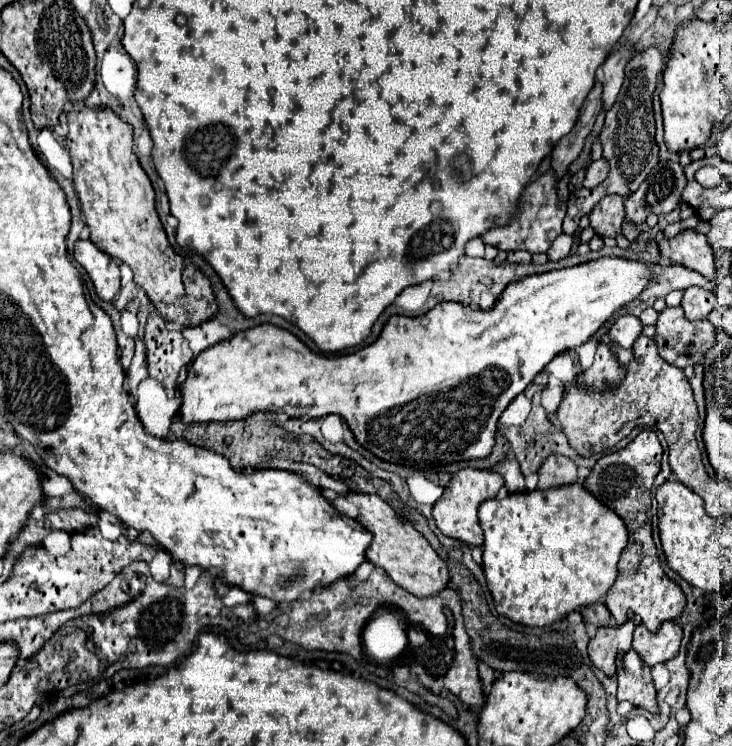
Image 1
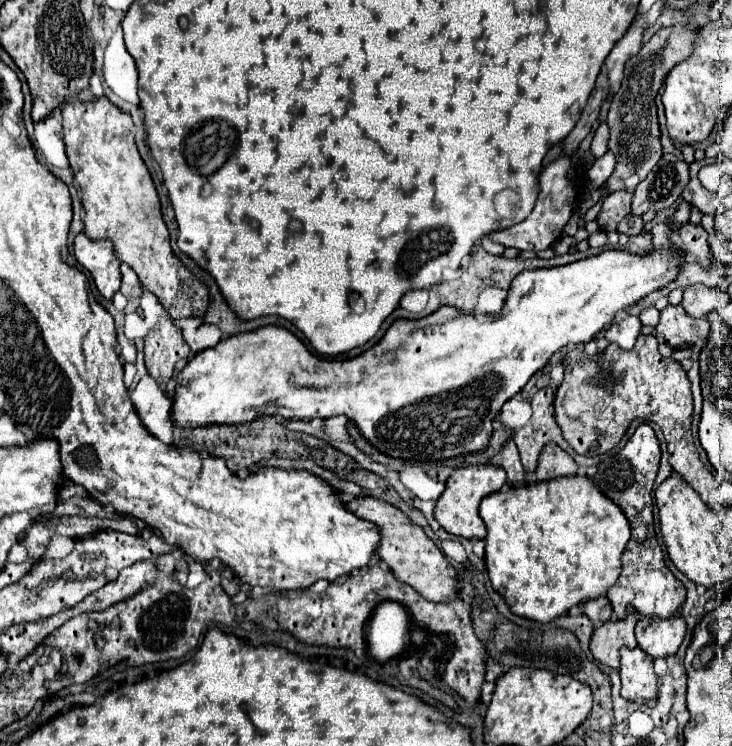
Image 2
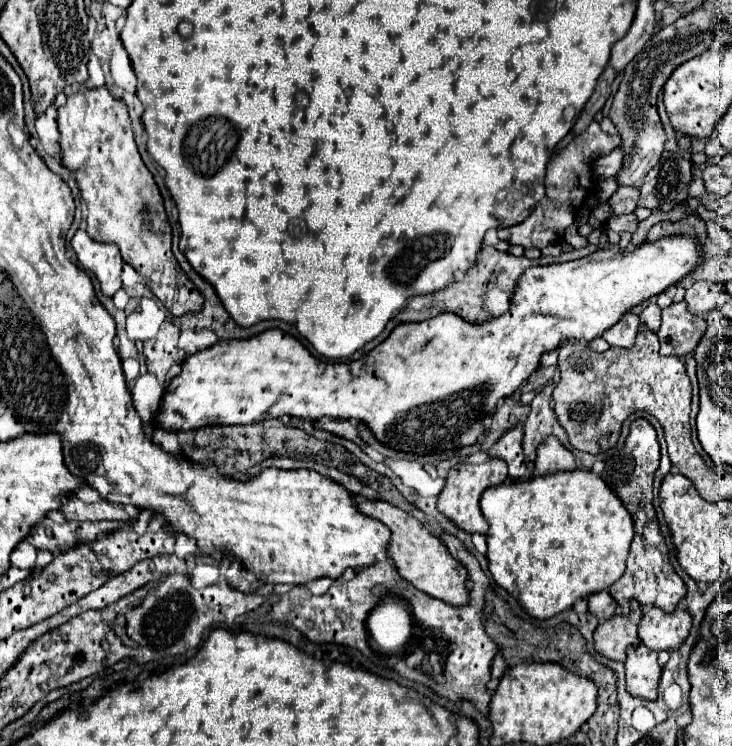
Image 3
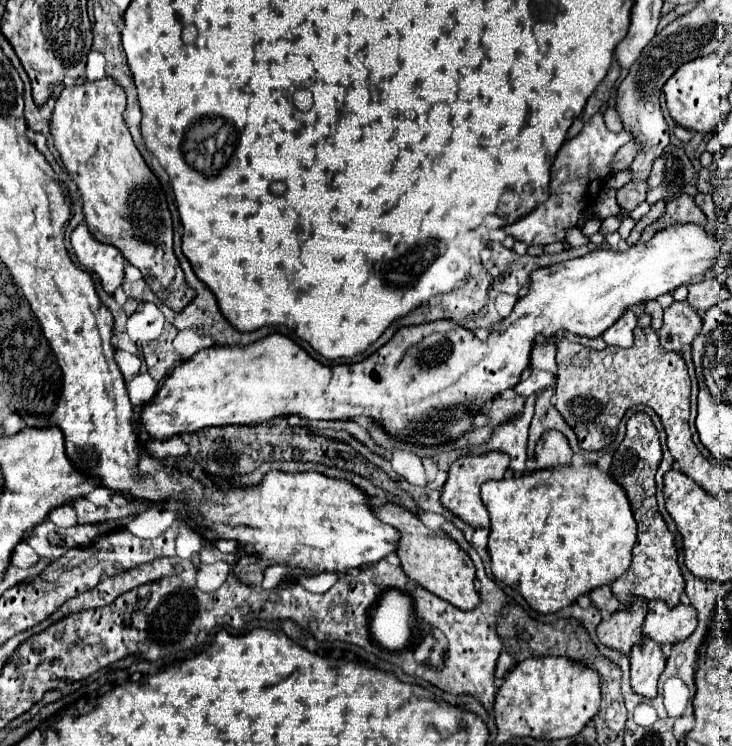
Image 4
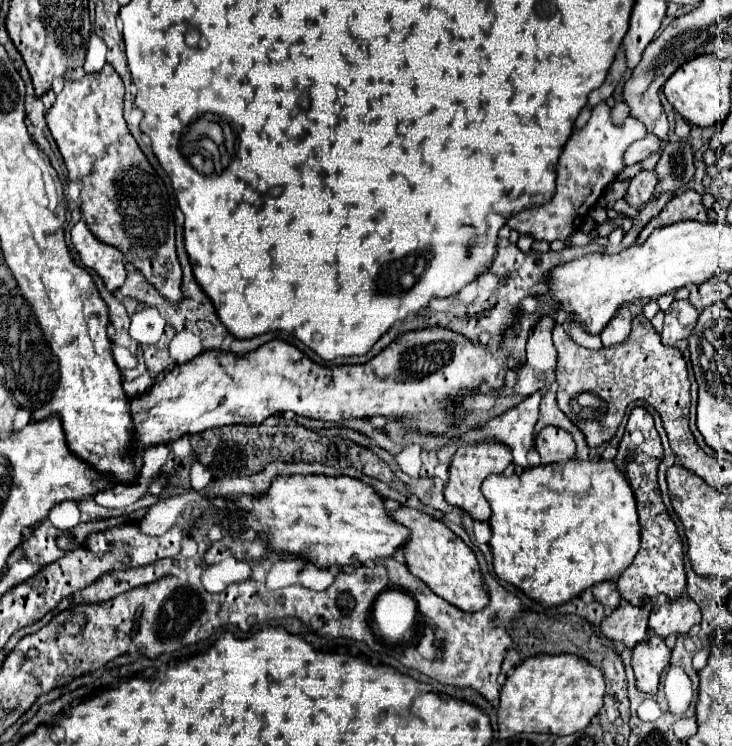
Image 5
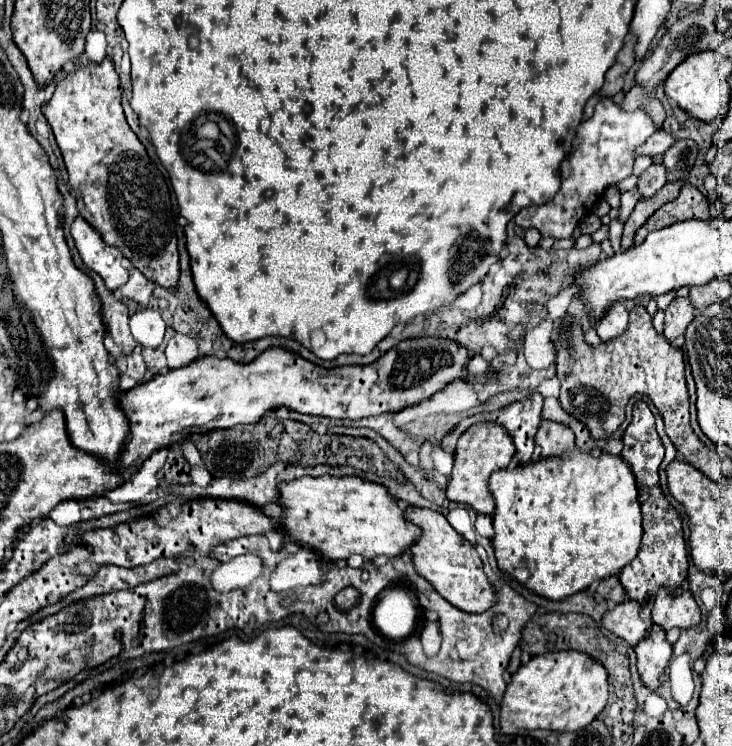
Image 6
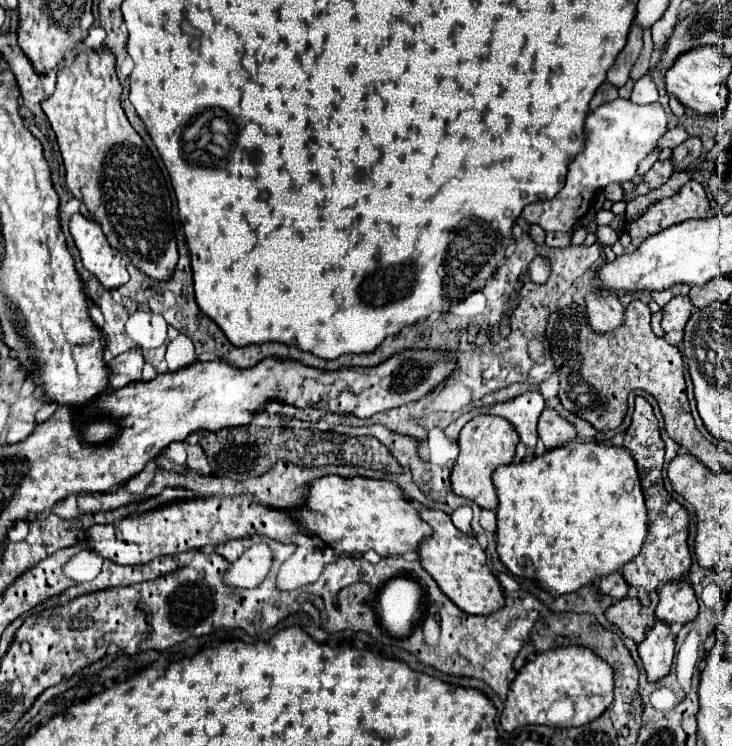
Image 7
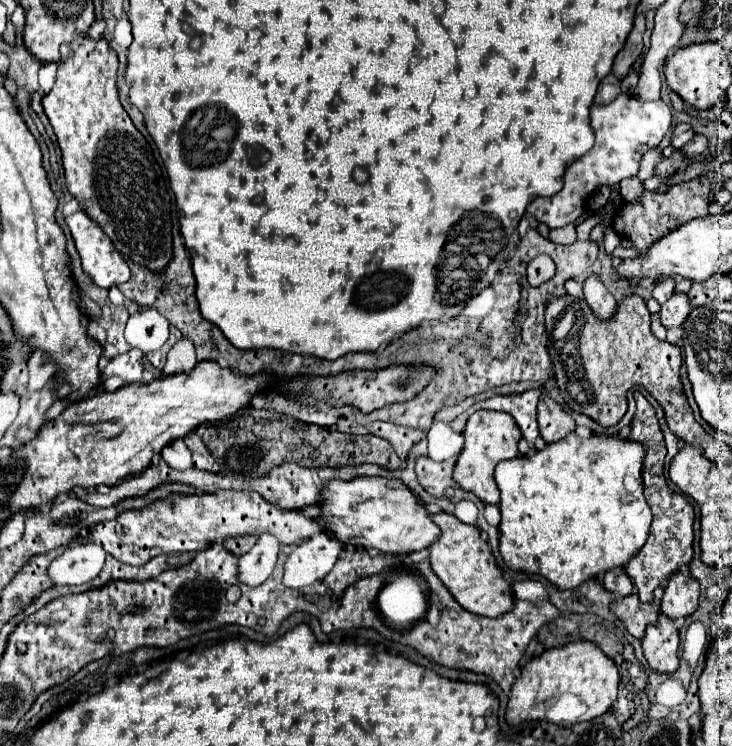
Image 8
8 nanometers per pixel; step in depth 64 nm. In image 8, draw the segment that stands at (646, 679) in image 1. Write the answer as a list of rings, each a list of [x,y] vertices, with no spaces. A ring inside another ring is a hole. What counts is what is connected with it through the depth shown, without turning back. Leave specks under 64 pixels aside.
[[[662,614],[656,626],[648,626],[642,638],[642,648],[652,670],[674,672],[680,664],[680,632],[676,630],[672,618]]]

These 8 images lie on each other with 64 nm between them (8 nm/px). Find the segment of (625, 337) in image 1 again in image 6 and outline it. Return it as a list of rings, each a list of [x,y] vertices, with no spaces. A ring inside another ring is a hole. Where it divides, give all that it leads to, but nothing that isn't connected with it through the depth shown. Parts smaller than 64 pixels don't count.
[[[614,302],[604,312],[604,316],[594,322],[594,330],[598,332],[600,340],[604,340],[604,342],[622,334],[626,326],[628,326],[628,310],[624,308],[624,304],[618,304],[618,302]]]

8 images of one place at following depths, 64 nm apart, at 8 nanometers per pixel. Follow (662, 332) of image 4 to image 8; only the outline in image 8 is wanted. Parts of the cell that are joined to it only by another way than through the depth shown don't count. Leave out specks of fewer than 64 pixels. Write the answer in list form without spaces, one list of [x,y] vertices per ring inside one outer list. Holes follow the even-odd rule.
[[[676,292],[668,302],[662,304],[662,310],[660,310],[660,322],[662,322],[666,328],[682,326],[684,320],[688,318],[690,310],[692,310],[692,308],[690,308],[688,296],[682,294],[682,292]]]

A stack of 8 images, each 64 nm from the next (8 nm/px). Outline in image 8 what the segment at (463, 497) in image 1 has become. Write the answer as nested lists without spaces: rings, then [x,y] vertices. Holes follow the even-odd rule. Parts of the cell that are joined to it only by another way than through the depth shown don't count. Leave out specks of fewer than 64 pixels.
[[[476,410],[464,428],[464,448],[458,456],[456,468],[454,468],[454,480],[468,492],[474,492],[482,502],[486,504],[498,504],[500,490],[494,482],[494,468],[500,460],[508,460],[518,456],[518,442],[522,438],[520,426],[508,412],[498,410]]]

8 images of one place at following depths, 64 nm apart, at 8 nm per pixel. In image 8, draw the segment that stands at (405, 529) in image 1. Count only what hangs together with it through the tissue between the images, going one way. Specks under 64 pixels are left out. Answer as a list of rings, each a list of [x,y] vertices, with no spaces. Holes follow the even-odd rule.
[[[432,514],[432,520],[440,526],[440,540],[430,546],[430,564],[432,570],[440,576],[440,580],[450,588],[452,596],[462,604],[462,608],[472,614],[496,618],[512,610],[514,592],[510,582],[502,576],[502,570],[492,556],[488,542],[480,538],[480,530],[476,526],[460,522],[454,514]]]

